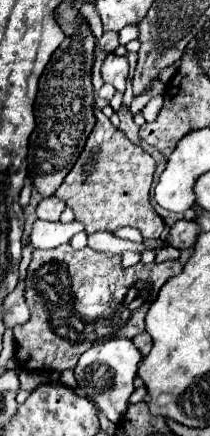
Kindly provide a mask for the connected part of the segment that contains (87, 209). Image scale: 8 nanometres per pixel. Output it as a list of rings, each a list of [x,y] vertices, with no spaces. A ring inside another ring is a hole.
[[[97,106],[93,112],[97,124],[89,134],[79,160],[55,192],[55,198],[63,200],[75,212],[75,220],[85,224],[87,234],[95,234],[99,230],[115,232],[123,226],[133,226],[139,228],[147,240],[157,240],[165,222],[149,202],[155,160],[141,146],[133,144],[125,132],[117,130]]]

